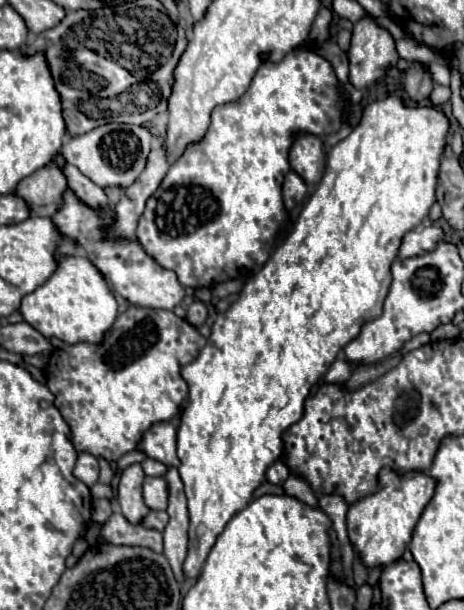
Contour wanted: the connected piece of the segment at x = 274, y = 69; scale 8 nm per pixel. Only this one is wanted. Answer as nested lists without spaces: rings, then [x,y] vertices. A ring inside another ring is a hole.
[[[298,47],[294,51],[290,51],[282,61],[274,63],[270,59],[268,53],[262,53],[262,65],[258,67],[250,87],[246,89],[246,93],[242,95],[242,99],[238,103],[226,103],[226,105],[218,105],[214,111],[212,111],[212,123],[204,135],[204,139],[196,145],[190,145],[186,149],[186,153],[182,155],[182,159],[176,159],[166,177],[162,179],[158,191],[146,201],[146,209],[144,209],[144,215],[140,217],[140,223],[138,223],[138,231],[136,231],[136,241],[144,247],[144,251],[164,269],[170,269],[178,275],[178,281],[184,285],[184,287],[214,287],[218,283],[224,283],[228,279],[238,279],[242,277],[246,271],[254,271],[258,267],[262,267],[266,263],[266,259],[270,257],[270,251],[274,247],[274,243],[278,241],[278,235],[280,235],[280,229],[288,223],[288,211],[284,209],[284,203],[282,203],[282,181],[286,177],[286,173],[290,171],[290,161],[288,161],[288,151],[294,143],[294,137],[298,133],[312,133],[312,135],[326,135],[326,133],[336,133],[342,125],[342,117],[344,117],[344,111],[346,107],[350,105],[350,101],[342,95],[342,87],[340,87],[340,81],[334,73],[334,67],[328,59],[320,57],[320,55],[314,55],[310,47]]]

